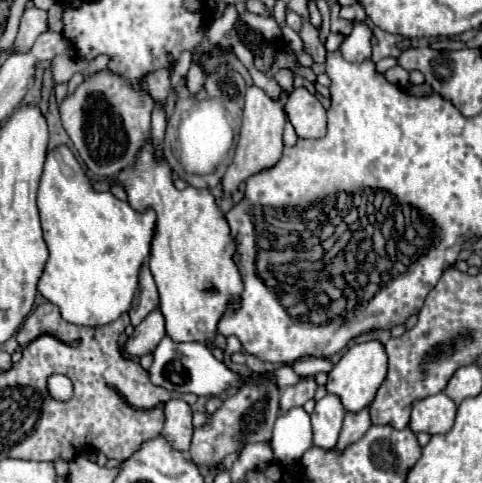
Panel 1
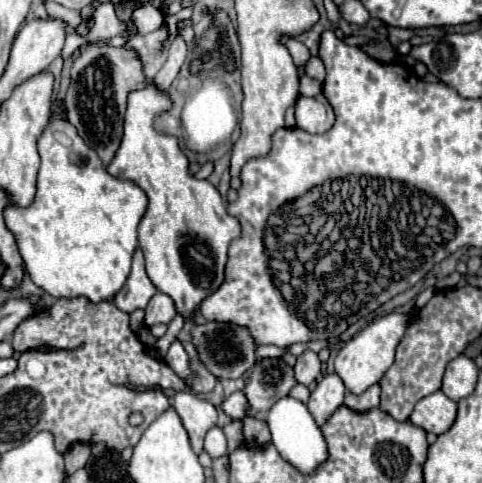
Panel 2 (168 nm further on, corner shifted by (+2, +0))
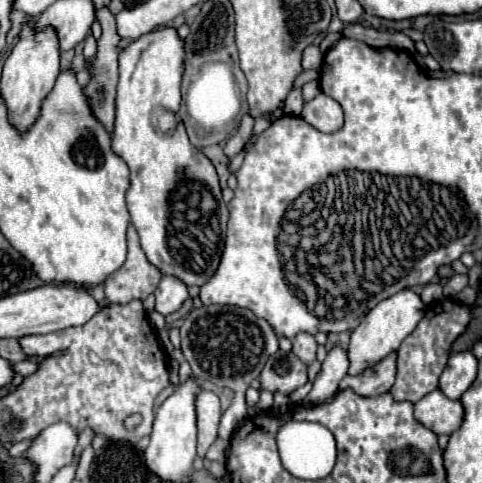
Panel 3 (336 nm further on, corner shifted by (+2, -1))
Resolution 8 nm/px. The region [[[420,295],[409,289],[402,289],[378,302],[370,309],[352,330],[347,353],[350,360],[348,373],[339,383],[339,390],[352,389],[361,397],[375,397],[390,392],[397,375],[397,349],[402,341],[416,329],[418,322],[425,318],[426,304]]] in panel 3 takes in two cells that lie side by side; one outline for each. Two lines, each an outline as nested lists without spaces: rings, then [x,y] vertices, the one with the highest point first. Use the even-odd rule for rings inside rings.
[[[402,289],[378,302],[374,309],[370,309],[352,330],[352,336],[348,345],[347,353],[350,360],[348,375],[360,373],[366,366],[374,365],[387,354],[400,348],[402,341],[409,337],[410,333],[416,329],[418,322],[425,318],[426,304],[420,299],[420,295],[409,289]]]
[[[397,350],[387,354],[374,365],[366,366],[360,373],[345,375],[339,383],[339,390],[352,389],[361,397],[375,397],[390,392],[397,375]]]

